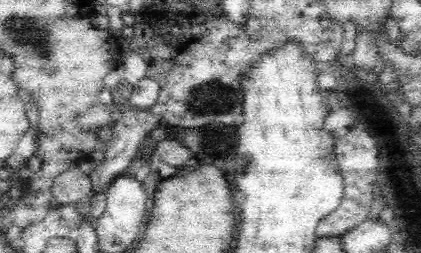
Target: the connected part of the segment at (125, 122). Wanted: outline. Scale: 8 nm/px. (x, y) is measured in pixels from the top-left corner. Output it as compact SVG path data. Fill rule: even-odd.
M123 99L118 105L122 115L118 119L118 123L111 125L111 131L114 135L112 135L112 141L107 145L106 158L102 163L98 163L89 174L93 194L100 193L100 191L107 192L108 187L125 173L126 169L132 165L142 141L159 122L160 117L155 116L150 109L134 109L129 104L128 99Z

